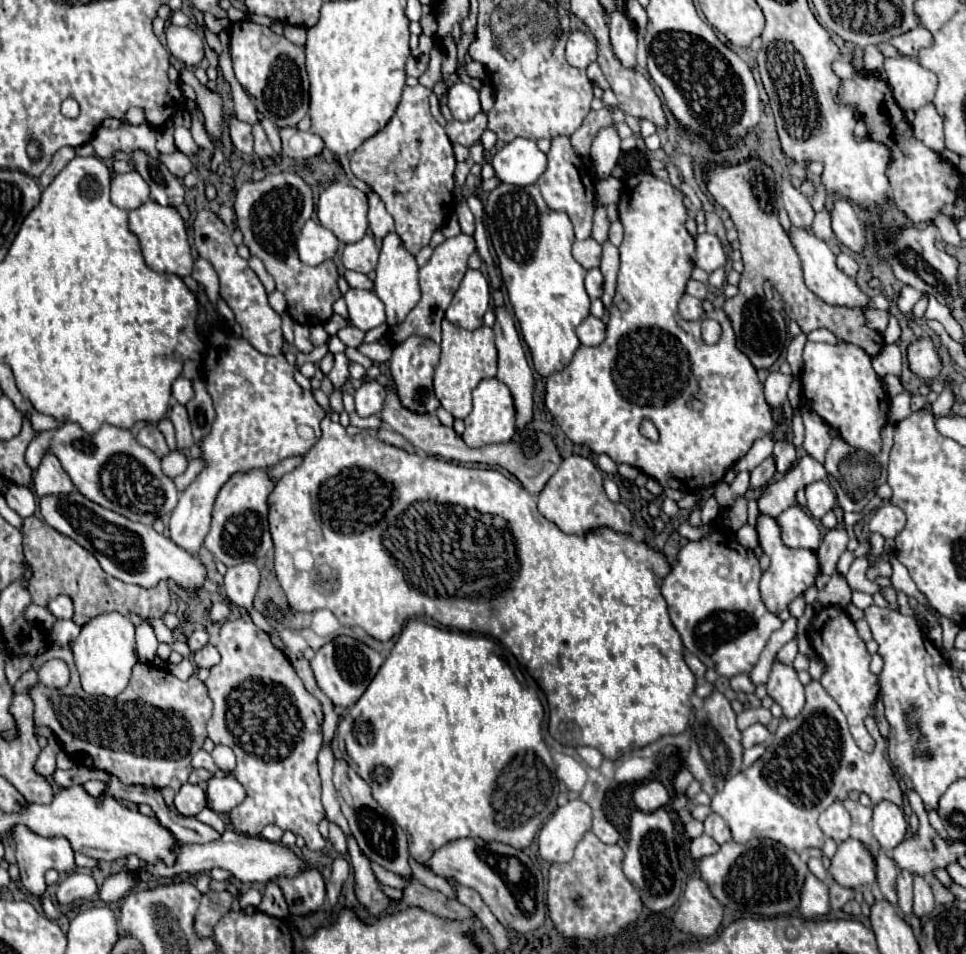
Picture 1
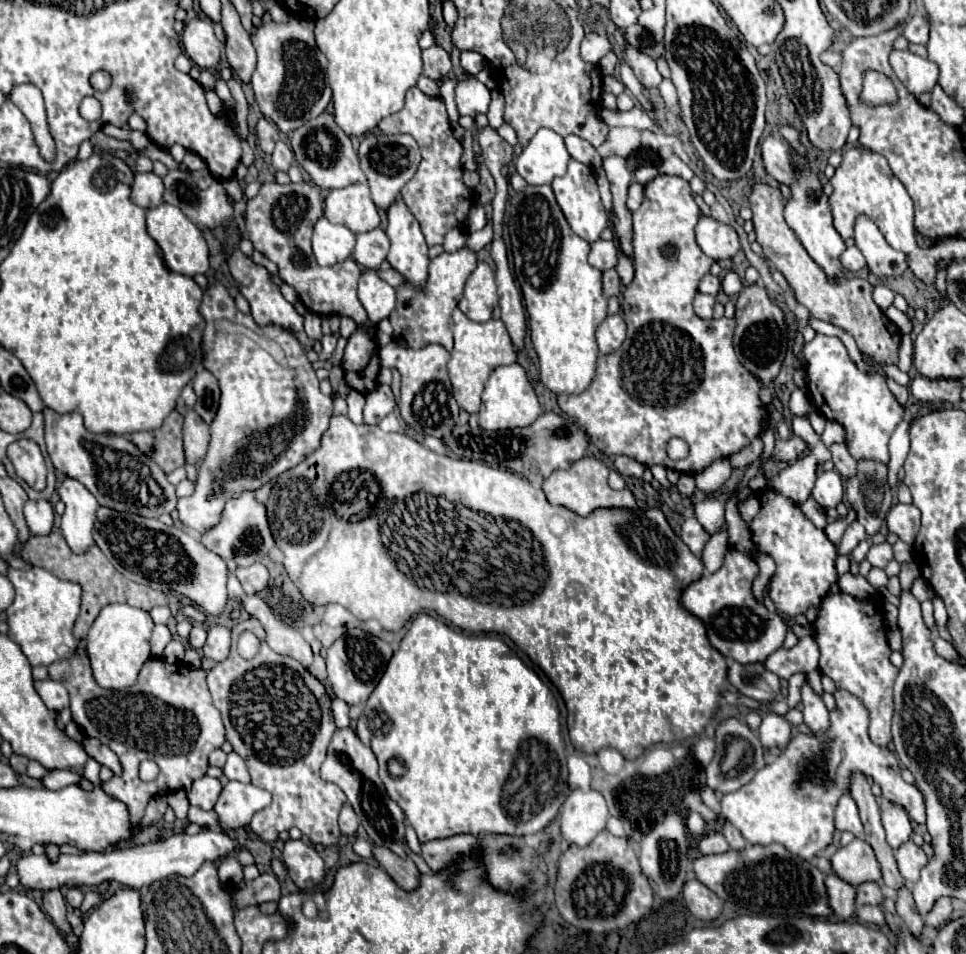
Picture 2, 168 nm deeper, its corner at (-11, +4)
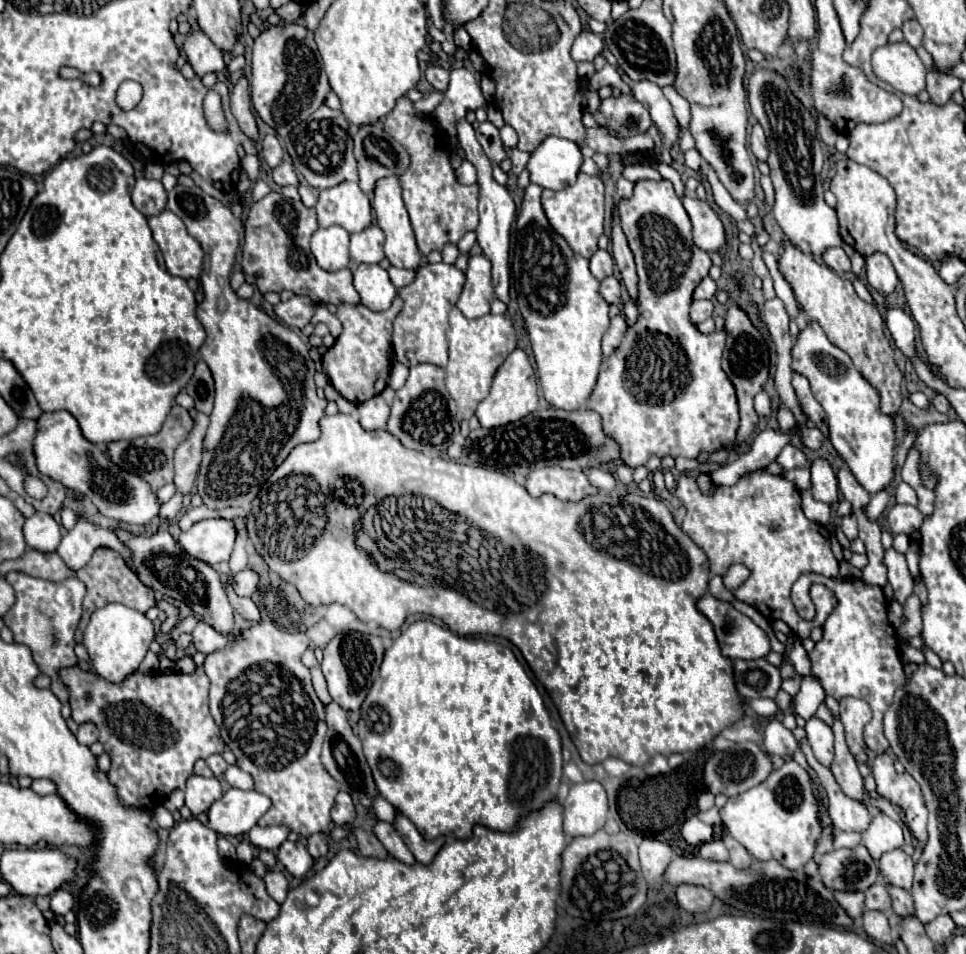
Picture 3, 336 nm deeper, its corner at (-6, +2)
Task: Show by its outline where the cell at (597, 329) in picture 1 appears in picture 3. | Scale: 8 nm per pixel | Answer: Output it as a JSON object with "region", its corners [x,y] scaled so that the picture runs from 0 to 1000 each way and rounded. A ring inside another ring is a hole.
{"region":[[[645,331],[633,333],[633,342],[630,342],[630,346],[626,348],[626,352],[624,352],[624,373],[626,373],[626,375],[633,373],[633,371],[641,365],[641,361],[643,361],[647,348],[649,348],[649,338],[647,338],[647,333],[645,333]]]}

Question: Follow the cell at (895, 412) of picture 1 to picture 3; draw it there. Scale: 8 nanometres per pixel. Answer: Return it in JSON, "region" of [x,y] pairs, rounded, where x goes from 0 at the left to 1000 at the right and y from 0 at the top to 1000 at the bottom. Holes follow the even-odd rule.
{"region":[[[916,514],[904,518],[904,520],[902,520],[902,526],[900,526],[898,535],[895,535],[895,537],[898,537],[898,543],[900,543],[902,547],[910,545],[912,539],[914,539],[914,535],[916,535],[916,530],[918,530],[918,526],[920,526],[920,518],[918,518]]]}

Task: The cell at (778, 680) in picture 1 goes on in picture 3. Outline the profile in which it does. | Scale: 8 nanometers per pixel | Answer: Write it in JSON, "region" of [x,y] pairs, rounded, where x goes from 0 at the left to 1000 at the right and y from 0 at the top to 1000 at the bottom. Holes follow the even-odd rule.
{"region":[[[842,751],[835,757],[833,767],[835,767],[835,776],[844,788],[844,795],[852,803],[860,803],[860,799],[862,799],[862,767],[860,767],[860,763]]]}

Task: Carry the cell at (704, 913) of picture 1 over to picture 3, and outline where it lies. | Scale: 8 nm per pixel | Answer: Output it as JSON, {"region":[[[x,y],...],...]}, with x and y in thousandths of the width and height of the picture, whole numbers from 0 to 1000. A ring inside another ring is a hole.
{"region":[[[705,927],[701,929],[701,945],[707,954],[719,958],[719,956],[730,956],[734,954],[738,945],[738,935],[728,929],[715,929],[715,927]]]}

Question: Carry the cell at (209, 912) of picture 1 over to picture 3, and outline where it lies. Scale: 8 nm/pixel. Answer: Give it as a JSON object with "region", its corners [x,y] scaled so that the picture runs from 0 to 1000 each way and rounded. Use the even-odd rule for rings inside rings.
{"region":[[[278,912],[272,922],[274,922],[274,927],[276,927],[278,939],[281,939],[285,945],[293,948],[293,945],[295,945],[295,939],[297,939],[297,933],[299,933],[299,927],[297,927],[295,916],[293,916],[293,914],[287,914],[287,912]]]}

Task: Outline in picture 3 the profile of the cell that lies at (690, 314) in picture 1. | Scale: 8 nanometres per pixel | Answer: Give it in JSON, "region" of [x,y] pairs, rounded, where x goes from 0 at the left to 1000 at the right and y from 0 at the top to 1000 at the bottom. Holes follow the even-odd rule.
{"region":[[[717,314],[717,319],[715,319],[715,338],[717,340],[732,335],[736,329],[738,329],[736,314]]]}

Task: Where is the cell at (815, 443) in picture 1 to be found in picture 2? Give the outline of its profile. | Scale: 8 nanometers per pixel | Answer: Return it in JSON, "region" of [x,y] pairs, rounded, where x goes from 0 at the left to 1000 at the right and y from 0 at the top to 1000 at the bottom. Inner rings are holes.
{"region":[[[861,465],[861,468],[857,468],[857,472],[859,472],[859,476],[861,476],[863,491],[872,497],[872,501],[880,501],[880,499],[884,499],[886,482],[880,478],[876,465]]]}

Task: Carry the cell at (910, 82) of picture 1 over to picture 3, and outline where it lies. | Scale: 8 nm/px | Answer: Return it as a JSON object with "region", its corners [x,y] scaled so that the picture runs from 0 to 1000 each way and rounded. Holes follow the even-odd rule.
{"region":[[[918,44],[916,48],[908,50],[904,55],[902,67],[910,84],[922,88],[935,99],[949,101],[953,94],[958,94],[960,73],[947,50],[939,44]]]}

